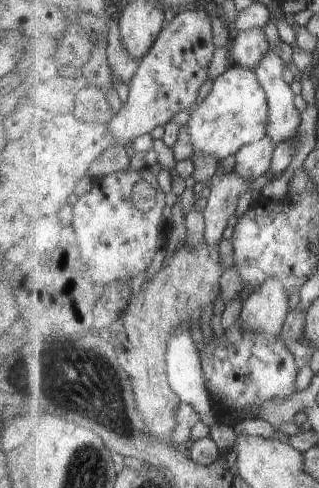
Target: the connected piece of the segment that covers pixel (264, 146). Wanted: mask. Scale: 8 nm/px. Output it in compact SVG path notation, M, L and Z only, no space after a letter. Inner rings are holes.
M268 135L259 143L242 147L236 156L235 168L243 179L252 181L263 177L273 167L273 158L276 154L277 141Z

